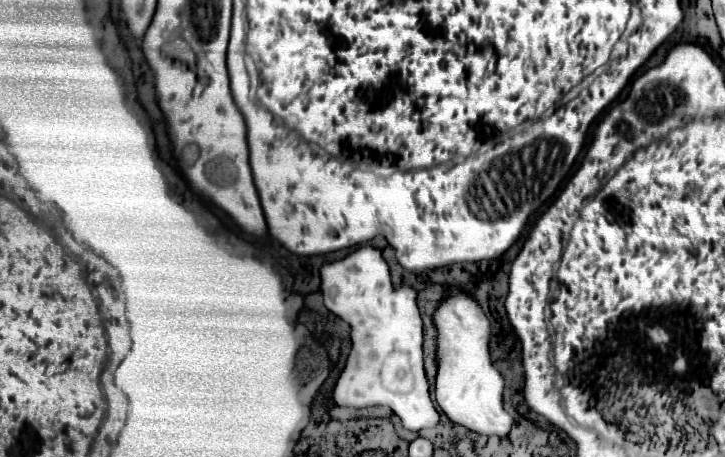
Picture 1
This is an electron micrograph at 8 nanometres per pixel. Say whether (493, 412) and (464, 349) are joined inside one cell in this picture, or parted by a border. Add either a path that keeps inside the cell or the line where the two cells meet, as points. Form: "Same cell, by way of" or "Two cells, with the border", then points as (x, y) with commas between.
Same cell, by way of (489, 381)

